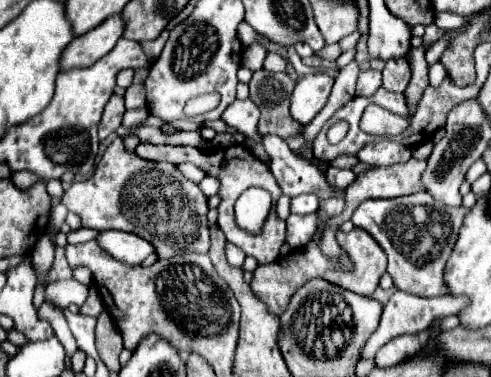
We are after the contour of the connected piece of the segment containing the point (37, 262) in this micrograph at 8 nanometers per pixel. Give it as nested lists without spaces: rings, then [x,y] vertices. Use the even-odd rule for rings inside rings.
[[[44,240],[42,244],[38,244],[32,252],[32,262],[36,266],[36,274],[38,274],[38,286],[34,292],[34,306],[40,308],[44,302],[44,290],[46,290],[46,274],[52,270],[52,260],[54,260],[54,248],[52,244],[48,244],[48,240]]]

